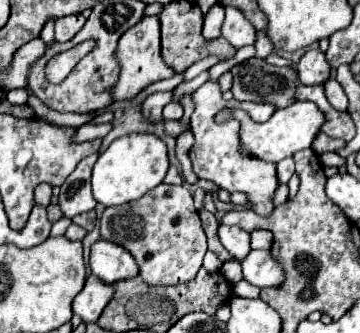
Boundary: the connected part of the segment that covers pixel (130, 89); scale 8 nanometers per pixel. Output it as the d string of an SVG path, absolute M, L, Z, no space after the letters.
M146 16L136 26L132 26L120 38L116 56L120 60L122 72L120 72L120 80L118 80L116 88L114 88L114 100L132 100L134 96L138 96L152 82L170 78L174 74L172 68L168 68L164 64L162 56L160 56L160 22L158 22L156 16Z

